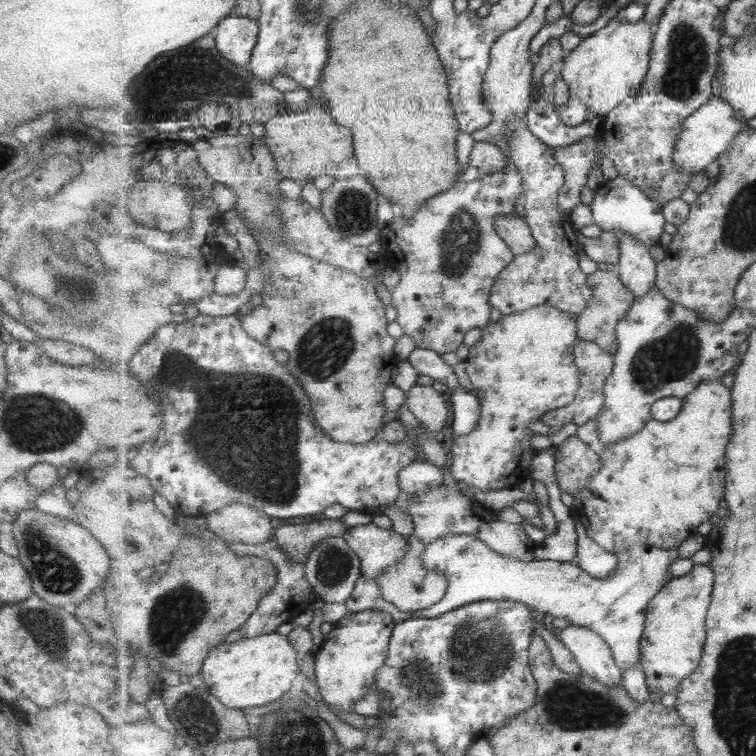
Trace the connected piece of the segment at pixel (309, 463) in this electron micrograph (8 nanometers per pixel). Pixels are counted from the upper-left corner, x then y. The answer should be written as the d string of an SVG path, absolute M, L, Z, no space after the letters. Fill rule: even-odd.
M198 315L196 318L185 321L179 325L172 323L160 326L156 333L149 338L143 346L139 346L139 350L135 352L135 356L129 362L130 370L133 377L137 381L143 381L144 386L148 389L149 394L161 400L161 408L165 410L165 427L161 429L161 434L157 437L149 439L147 443L143 443L140 447L133 448L113 448L95 451L89 458L86 467L98 467L113 464L129 464L129 467L137 469L143 476L148 477L156 488L157 494L165 497L175 508L177 515L185 517L204 517L206 518L212 512L217 512L220 508L235 504L249 504L255 508L266 512L273 518L295 518L295 516L313 516L313 514L321 514L325 512L327 507L334 504L340 504L350 511L355 510L361 513L379 514L381 507L387 507L389 504L397 500L397 496L401 494L400 476L401 471L405 470L413 461L422 459L421 444L419 437L421 435L432 434L431 430L427 430L421 420L417 420L417 416L409 410L407 405L402 406L400 412L401 422L407 431L405 442L387 442L383 439L371 440L365 444L353 444L337 442L336 440L321 440L321 436L325 436L325 432L317 426L316 414L313 414L311 408L311 397L307 395L304 386L300 384L297 378L293 377L291 371L284 363L279 363L273 356L273 349L267 343L258 341L253 338L245 329L244 323L240 316L219 316L211 317L208 315Z

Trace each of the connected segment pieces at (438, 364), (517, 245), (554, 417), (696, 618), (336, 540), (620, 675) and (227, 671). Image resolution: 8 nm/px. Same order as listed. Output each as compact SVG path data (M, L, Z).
M417 347L411 353L408 362L419 374L431 377L435 382L445 384L449 391L461 388L454 367L447 364L443 360L443 356L434 350Z
M516 214L497 216L496 229L500 233L500 238L512 249L515 257L527 255L537 249L536 239L524 217Z
M580 341L575 347L576 365L580 368L581 389L573 403L563 409L553 410L541 416L541 422L547 426L564 426L574 422L578 427L587 424L595 419L604 408L605 389L609 376L612 376L615 366L615 355L605 352L601 345L591 341Z
M697 564L689 574L669 581L663 590L653 598L648 608L645 634L641 641L641 665L647 675L649 690L656 691L660 696L664 693L672 693L677 696L681 683L699 668L708 639L707 618L715 583L716 573L713 572L711 565Z
M327 537L319 541L304 567L307 580L312 584L314 592L328 603L345 604L347 599L353 595L355 585L362 575L362 560L344 537Z
M569 626L562 629L560 639L565 643L565 646L574 654L575 659L581 665L585 673L591 677L600 680L601 683L611 686L619 685L624 682L624 672L617 665L615 657L613 657L612 648L603 640L599 633L583 626Z
M271 633L255 638L241 638L231 643L223 642L209 653L202 670L201 678L207 689L213 693L225 706L233 709L255 708L281 700L293 686L295 678L302 674L298 650L293 646L288 636Z

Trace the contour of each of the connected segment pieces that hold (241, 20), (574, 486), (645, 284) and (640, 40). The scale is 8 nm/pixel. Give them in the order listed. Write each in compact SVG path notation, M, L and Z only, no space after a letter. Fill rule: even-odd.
M231 14L215 28L217 49L224 58L247 67L260 35L260 21Z
M577 434L570 436L556 450L556 475L561 490L575 496L577 491L589 487L593 475L603 467L600 454L594 451Z
M616 232L620 241L619 257L614 259L620 280L638 299L644 298L656 286L657 262L651 258L649 250L636 237L625 232Z
M615 17L605 27L585 38L581 45L569 52L569 56L557 67L557 73L568 86L569 98L583 100L589 105L589 111L593 111L597 116L603 118L615 110L625 99L629 99L639 92L645 76L649 72L655 39L654 31L655 28L643 20L627 23Z

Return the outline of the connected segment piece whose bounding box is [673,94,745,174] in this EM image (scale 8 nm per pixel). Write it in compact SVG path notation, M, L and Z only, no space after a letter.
M713 96L684 122L681 139L677 139L677 151L673 151L673 164L677 164L681 172L699 174L733 146L744 125L741 120L737 120L737 112L733 110L733 104L725 100L725 96Z

